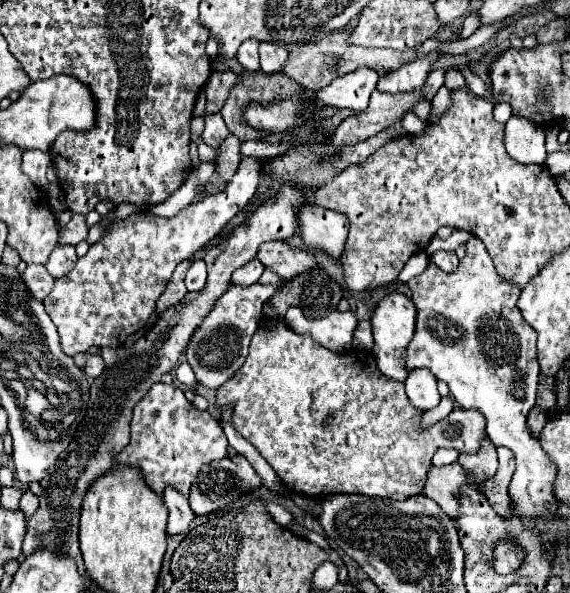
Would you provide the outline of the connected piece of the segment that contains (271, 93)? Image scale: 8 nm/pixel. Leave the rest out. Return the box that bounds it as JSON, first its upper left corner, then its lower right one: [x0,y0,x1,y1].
[221,73,301,141]

